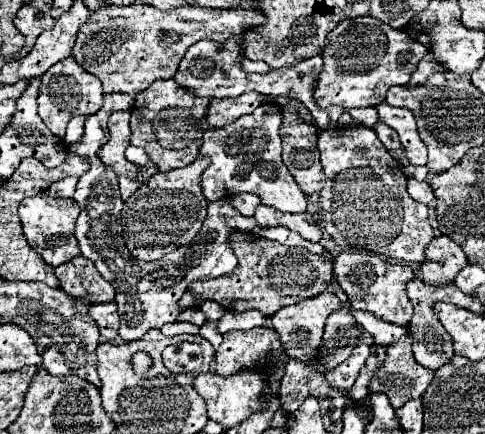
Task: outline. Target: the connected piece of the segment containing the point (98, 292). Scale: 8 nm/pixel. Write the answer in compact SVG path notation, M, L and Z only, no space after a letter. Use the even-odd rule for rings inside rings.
M82 255L56 267L56 277L60 279L60 289L72 299L84 299L90 303L114 301L116 291L112 285L104 281L92 261Z

